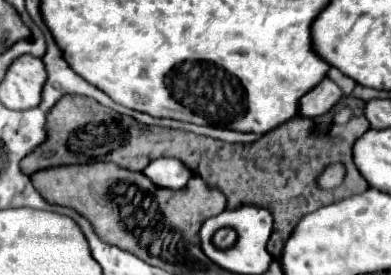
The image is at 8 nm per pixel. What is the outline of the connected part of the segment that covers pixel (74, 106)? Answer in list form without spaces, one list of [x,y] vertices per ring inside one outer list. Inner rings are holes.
[[[64,95],[46,115],[46,141],[20,161],[20,169],[30,175],[46,167],[90,163],[90,159],[102,159],[114,161],[120,167],[142,171],[154,159],[176,157],[194,173],[200,173],[206,185],[214,185],[226,195],[226,209],[238,209],[240,205],[266,207],[274,217],[274,231],[268,241],[268,251],[270,255],[278,257],[286,239],[290,237],[290,231],[296,227],[302,215],[344,197],[364,193],[368,189],[366,179],[360,175],[352,161],[354,141],[370,129],[364,117],[364,101],[356,97],[344,99],[346,105],[352,109],[352,119],[346,125],[334,125],[332,113],[314,119],[292,117],[288,123],[282,123],[282,127],[268,131],[254,143],[224,143],[190,131],[142,125],[132,117],[118,115],[116,111],[96,103],[90,97]],[[332,163],[342,163],[346,175],[342,185],[326,191],[318,187],[318,177]]]

